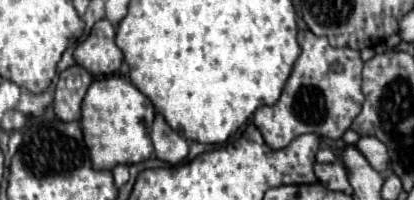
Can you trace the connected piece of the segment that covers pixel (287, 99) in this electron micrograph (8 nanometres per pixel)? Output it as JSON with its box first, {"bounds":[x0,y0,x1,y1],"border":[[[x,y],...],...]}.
{"bounds":[253,30,363,148],"border":[[[311,30],[299,32],[301,56],[283,88],[281,98],[271,106],[261,106],[253,114],[255,126],[271,148],[285,148],[293,138],[313,132],[339,140],[361,112],[361,68],[363,62],[357,50],[333,48],[325,36],[315,36]]]}

